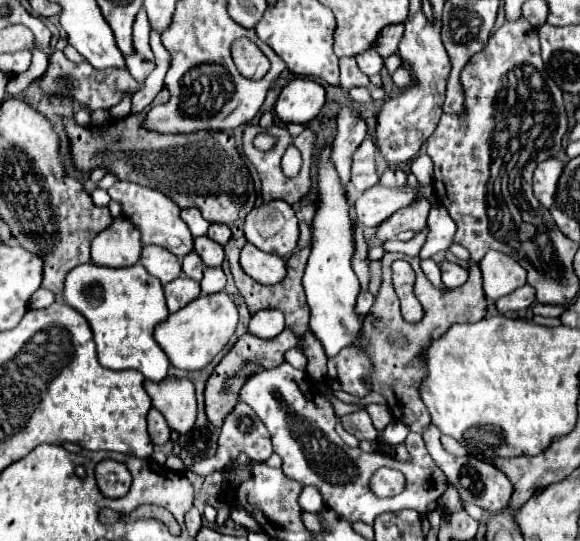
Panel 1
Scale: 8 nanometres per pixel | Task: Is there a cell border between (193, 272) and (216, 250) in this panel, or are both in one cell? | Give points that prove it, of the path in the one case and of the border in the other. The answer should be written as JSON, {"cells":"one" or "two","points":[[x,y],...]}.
{"cells":"two","points":[[194,251],[197,252],[197,254],[199,254],[201,260],[204,262],[204,265],[206,267]]}

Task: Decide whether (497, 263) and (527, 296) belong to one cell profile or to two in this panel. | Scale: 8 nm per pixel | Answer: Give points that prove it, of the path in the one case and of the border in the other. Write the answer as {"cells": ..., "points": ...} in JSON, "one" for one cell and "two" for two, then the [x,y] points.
{"cells":"two","points":[[495,301],[497,301],[499,298],[505,297],[507,294],[513,293],[513,290],[521,288],[521,286],[524,286],[526,283]]}

